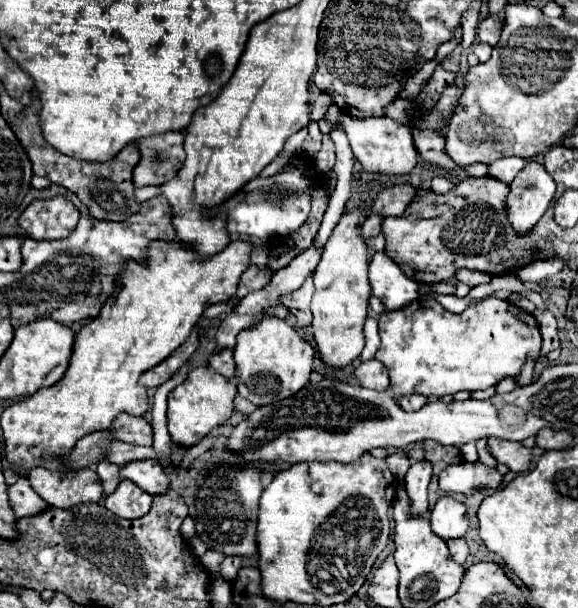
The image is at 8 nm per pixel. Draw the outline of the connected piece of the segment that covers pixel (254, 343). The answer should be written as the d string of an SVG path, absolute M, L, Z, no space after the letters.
M264 318L256 328L240 332L240 340L234 348L238 394L256 406L274 404L294 396L310 380L314 354L314 348L302 340L290 324L276 318Z

